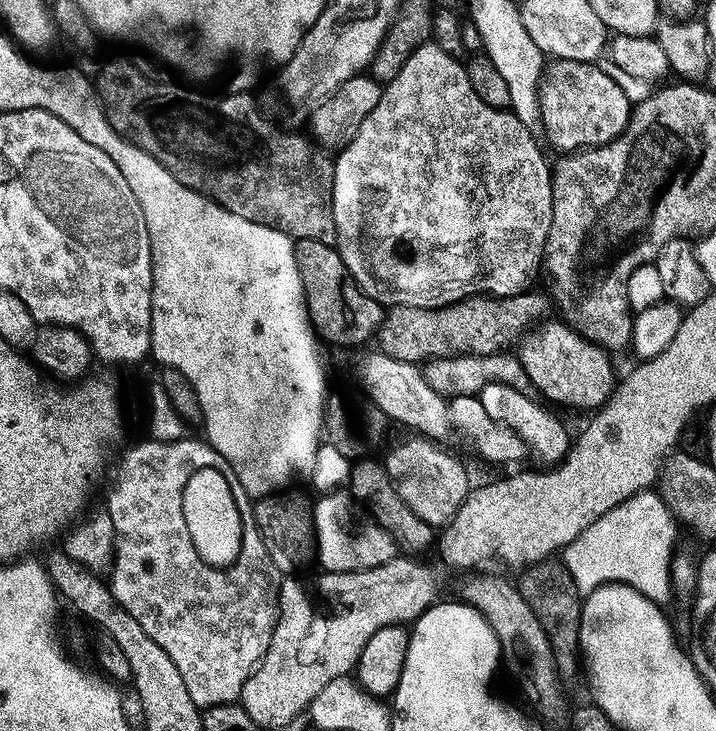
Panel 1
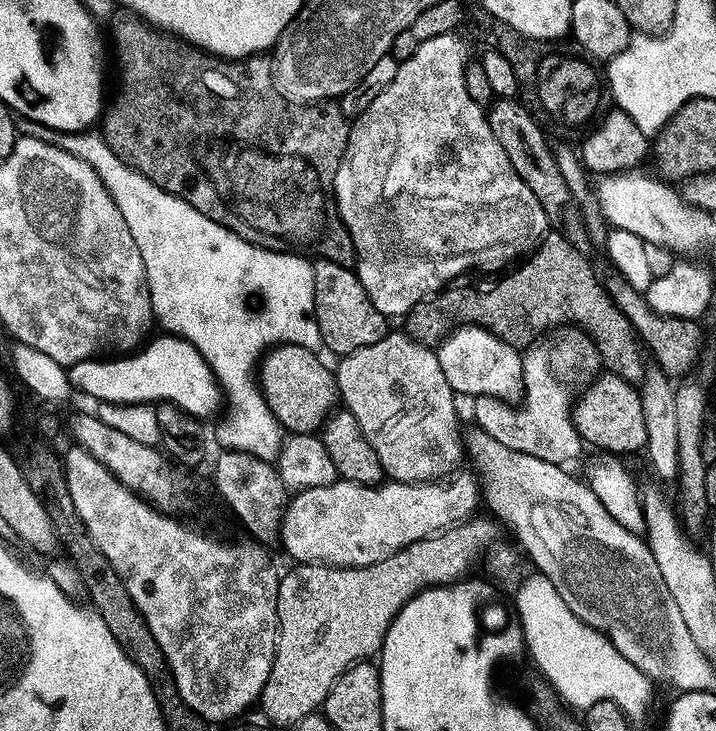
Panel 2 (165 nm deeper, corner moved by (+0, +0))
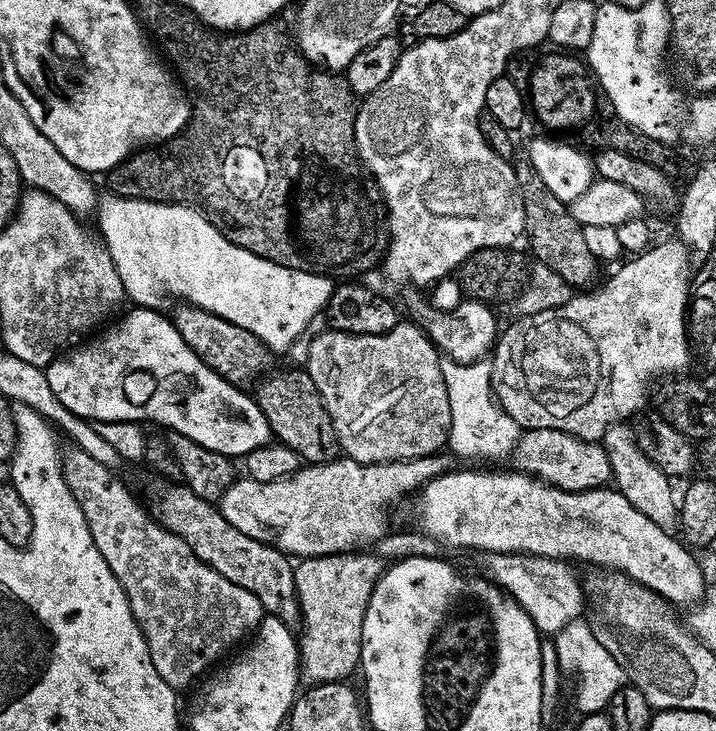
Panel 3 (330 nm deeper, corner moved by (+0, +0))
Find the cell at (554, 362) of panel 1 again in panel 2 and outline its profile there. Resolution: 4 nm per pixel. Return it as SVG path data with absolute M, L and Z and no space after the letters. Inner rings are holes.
M610 371L596 377L579 393L572 405L572 421L585 445L601 448L601 453L627 458L631 452L643 453L647 446L646 421L637 385Z

